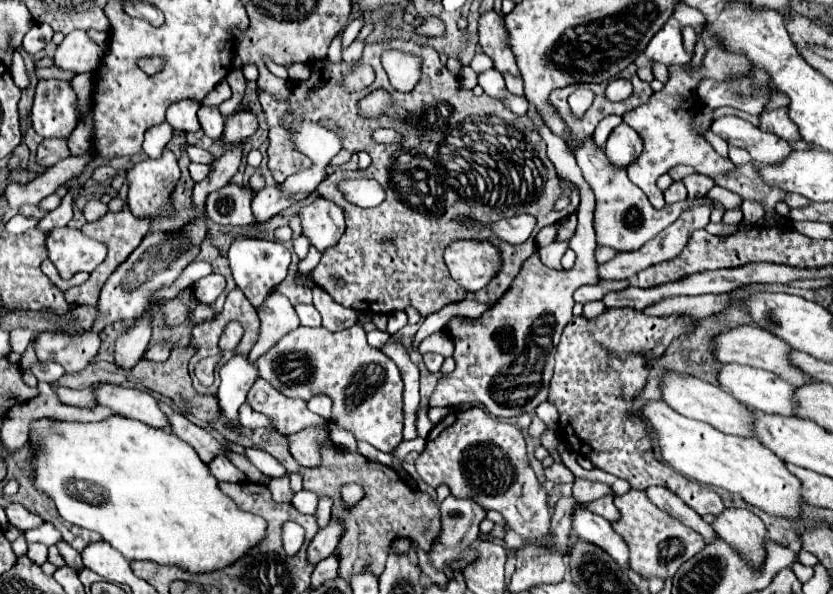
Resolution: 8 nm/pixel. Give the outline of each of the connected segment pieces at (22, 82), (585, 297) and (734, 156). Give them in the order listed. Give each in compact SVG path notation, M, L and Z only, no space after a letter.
M13 52L13 80L15 80L15 84L23 90L23 88L27 88L27 84L29 84L29 78L27 78L27 70L25 70L25 64L23 64L23 58L21 58L21 54L19 52Z
M603 280L603 284L597 284L597 286L579 286L573 294L573 300L575 302L591 302L591 300L601 300L603 298L603 292L609 292L609 290L619 290L619 288L625 288L629 286L631 280L619 280L619 282L609 282L609 280Z
M729 146L729 160L735 164L735 166L743 166L743 164L749 164L751 162L751 154L743 148L735 148L735 146Z

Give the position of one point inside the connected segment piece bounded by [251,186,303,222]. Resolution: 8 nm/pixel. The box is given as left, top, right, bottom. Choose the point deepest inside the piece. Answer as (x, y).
(267, 202)

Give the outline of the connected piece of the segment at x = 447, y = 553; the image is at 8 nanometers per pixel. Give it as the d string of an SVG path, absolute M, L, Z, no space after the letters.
M447 496L439 508L441 532L427 550L427 556L431 566L443 572L471 548L479 536L479 522L485 518L485 510L471 504L471 500L455 500L455 496Z

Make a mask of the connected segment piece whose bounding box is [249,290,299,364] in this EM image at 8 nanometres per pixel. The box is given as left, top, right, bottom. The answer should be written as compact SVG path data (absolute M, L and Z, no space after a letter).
M277 290L267 294L263 304L257 308L257 316L261 320L261 334L257 344L253 346L253 352L249 352L251 364L257 364L257 360L279 342L279 338L299 326L293 304Z

